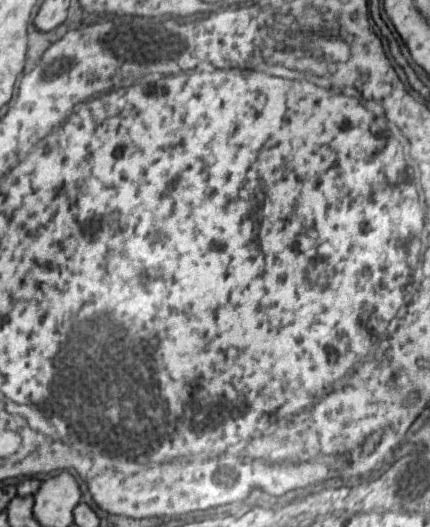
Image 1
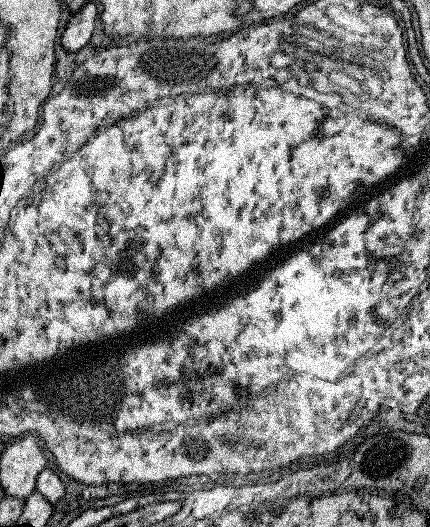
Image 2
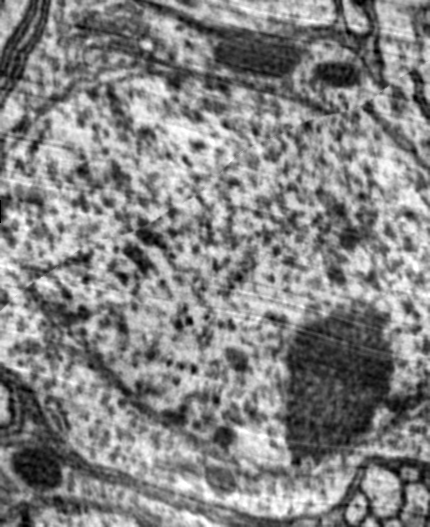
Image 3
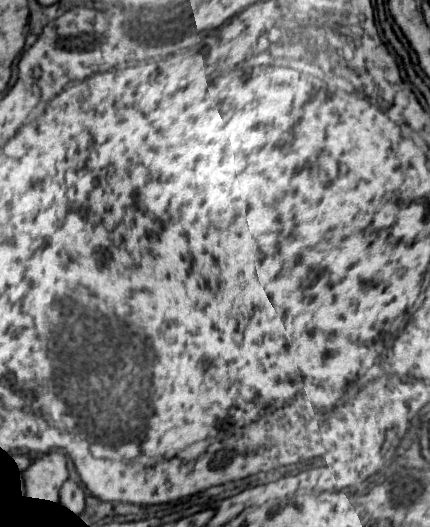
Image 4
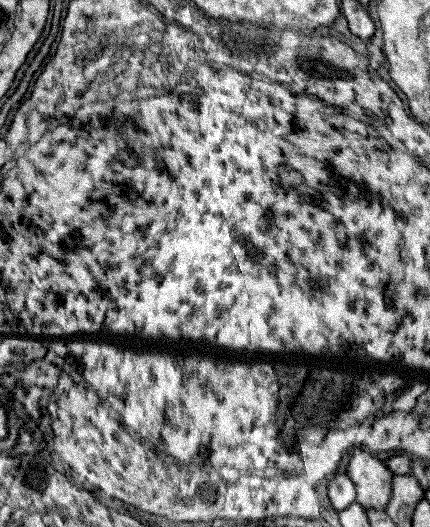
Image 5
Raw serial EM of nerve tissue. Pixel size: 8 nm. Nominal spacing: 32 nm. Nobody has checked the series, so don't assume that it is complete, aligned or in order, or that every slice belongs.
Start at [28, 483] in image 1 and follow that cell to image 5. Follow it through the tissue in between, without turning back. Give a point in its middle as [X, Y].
[399, 465]

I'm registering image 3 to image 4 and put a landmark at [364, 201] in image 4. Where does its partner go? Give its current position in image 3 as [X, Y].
[61, 202]

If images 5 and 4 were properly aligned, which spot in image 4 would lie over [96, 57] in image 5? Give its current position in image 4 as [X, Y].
[343, 38]

